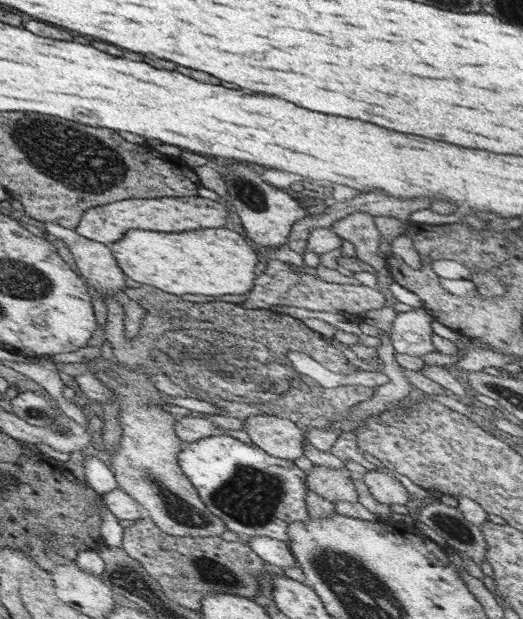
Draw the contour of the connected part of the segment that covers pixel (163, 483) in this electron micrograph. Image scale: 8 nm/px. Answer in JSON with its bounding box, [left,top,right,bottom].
[87,356,228,537]

